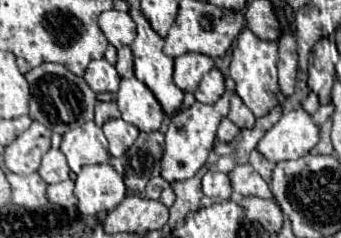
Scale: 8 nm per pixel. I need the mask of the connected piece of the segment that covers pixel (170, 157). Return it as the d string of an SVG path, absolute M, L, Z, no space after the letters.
M225 78L225 84L227 84L227 92L215 104L207 106L207 104L195 102L191 108L187 108L171 118L169 130L165 132L165 150L163 150L163 158L161 158L161 176L169 184L173 184L177 180L193 178L199 172L199 168L207 162L209 150L213 148L213 142L215 142L217 126L219 126L221 118L227 116L229 98L231 98L231 92L235 88L235 82L231 78Z

